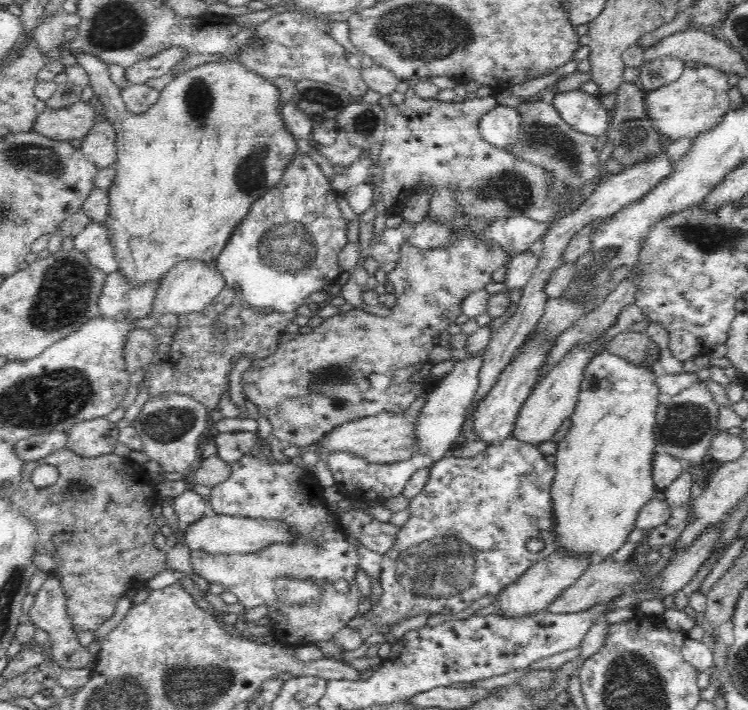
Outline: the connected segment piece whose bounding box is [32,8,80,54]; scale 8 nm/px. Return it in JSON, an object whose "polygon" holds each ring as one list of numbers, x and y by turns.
{"polygon":[[63,8,60,14,40,18,35,26,32,39,36,41,37,47,42,54,50,54,64,39,64,31,71,26,78,26,80,17,76,13,70,13]]}

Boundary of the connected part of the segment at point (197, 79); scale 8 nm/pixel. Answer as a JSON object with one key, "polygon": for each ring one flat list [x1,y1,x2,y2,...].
{"polygon":[[76,51,74,55,77,62,89,74,89,84,94,90,94,95,102,101,102,105,106,110,104,115,106,121,112,124,117,135,117,162,114,165,116,166,116,178,114,178,112,186,107,189,109,209,104,223,108,226,108,231,112,235,112,245,114,245,115,257,118,261,118,271,132,288,139,288,146,282,160,280,172,267,179,262,184,262,184,260,214,261,228,244,228,240,230,240,232,232,235,232,236,226,249,213,251,206,269,188,276,187,276,184,279,184,280,180,284,178,287,165,292,163,292,160,298,154,297,141,288,133,288,129,286,129,286,125,280,117,282,103,280,103,280,93,278,93,276,86,270,84,266,78,256,74,256,72,250,72,241,62,224,58,218,62,208,62,208,64,195,66,174,76,172,81,162,89,157,104,154,104,147,112,135,114,128,110,120,94,119,86,112,81,109,64,102,62,98,57,88,52]]}

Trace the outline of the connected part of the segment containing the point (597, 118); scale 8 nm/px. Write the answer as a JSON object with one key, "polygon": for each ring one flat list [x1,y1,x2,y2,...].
{"polygon":[[580,88,556,94,553,106,562,121,577,132,591,136,607,135,612,113,601,104,598,96,582,92]]}

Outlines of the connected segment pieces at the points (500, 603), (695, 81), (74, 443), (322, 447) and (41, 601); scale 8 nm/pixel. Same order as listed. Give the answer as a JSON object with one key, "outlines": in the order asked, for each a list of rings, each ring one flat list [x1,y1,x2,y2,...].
{"outlines":[[[556,550,546,558,539,560,528,568,520,576,520,580,508,584,500,594,496,595,496,600,492,605,496,607,496,615,504,617,526,617,532,614,547,611,559,596,566,591,582,576,587,568,592,564,591,556,587,554,571,554,563,550]],[[690,64,676,82,650,91,645,96,648,119,655,124,658,135,669,143,680,138,694,140,716,128,729,112,730,88,728,74,724,71,710,65]],[[106,417,84,420,67,430,68,440,65,447,88,458,110,454,119,440,119,430,116,421,110,422]],[[441,379,432,384,424,381,424,392,420,392,416,400,404,409,404,412,381,412,376,416,367,416,352,422,341,424,327,432,316,444,316,452,327,455,330,452,351,452,368,462,390,464,396,461,408,460,415,453,415,422,430,388,438,387]],[[48,576,46,582,37,591,34,604,32,604,25,620,27,622,32,621,34,625,43,628,50,634,52,659,57,664,52,666,57,666,57,669,86,668,90,661,94,660,87,648,79,644,76,633,72,630,73,626,70,625,70,617,68,617,68,611,66,611,66,596,64,595,64,589,62,589,62,581,58,576]]]}

